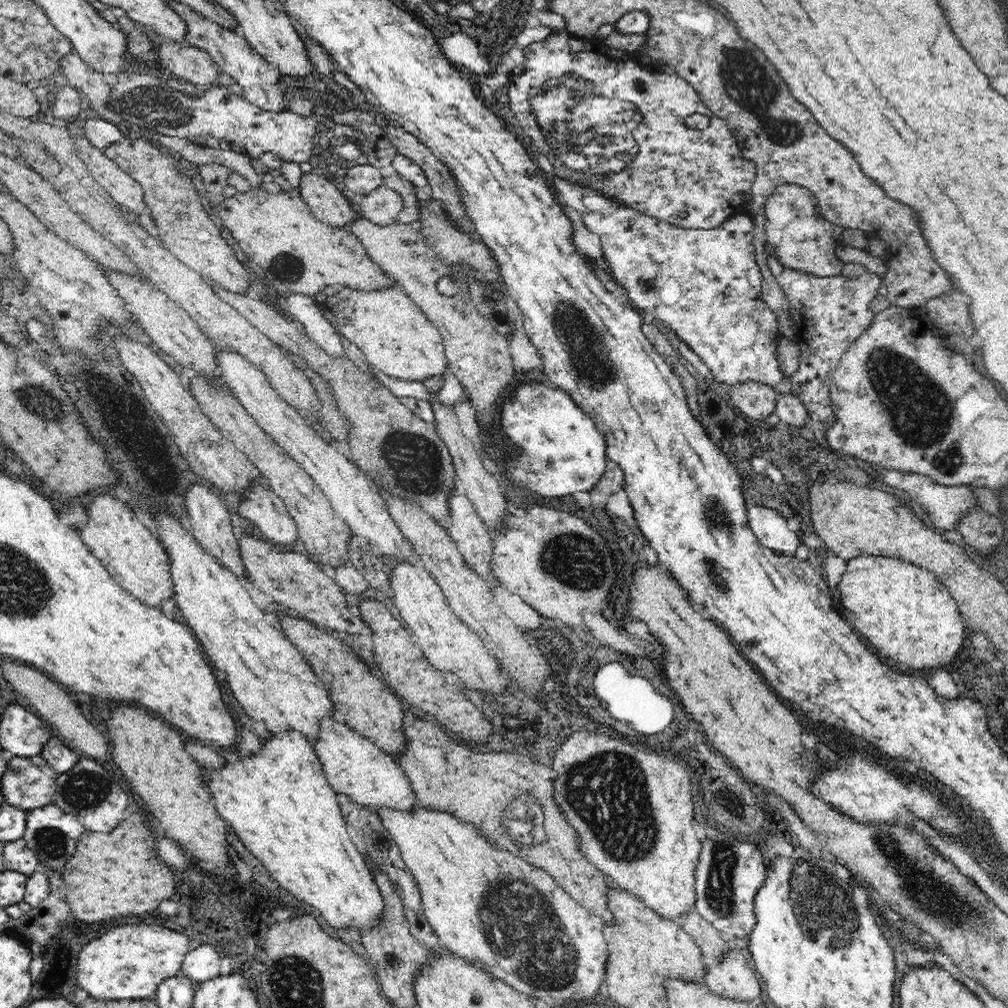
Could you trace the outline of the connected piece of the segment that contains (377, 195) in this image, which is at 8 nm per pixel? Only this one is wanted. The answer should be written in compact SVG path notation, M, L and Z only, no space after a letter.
M381 184L365 193L355 207L366 220L377 225L389 225L402 210L402 205L402 196Z

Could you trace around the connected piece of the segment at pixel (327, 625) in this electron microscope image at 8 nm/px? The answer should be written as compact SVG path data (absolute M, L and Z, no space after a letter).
M253 535L240 538L240 547L254 586L266 594L271 594L276 602L290 608L298 618L339 636L346 633L356 636L374 634L374 629L362 620L354 607L350 607L348 596L334 581L331 572L315 563L308 555L303 555L302 552L274 550L274 546L258 540Z

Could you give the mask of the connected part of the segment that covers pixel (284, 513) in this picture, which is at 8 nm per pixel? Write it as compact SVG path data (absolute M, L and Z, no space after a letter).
M261 485L250 492L253 492L250 501L234 505L236 512L254 523L264 538L270 538L270 542L292 548L299 538L298 528L285 503L267 486Z

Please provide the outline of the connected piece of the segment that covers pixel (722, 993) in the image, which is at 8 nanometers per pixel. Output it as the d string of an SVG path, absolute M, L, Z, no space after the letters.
M738 948L722 966L710 965L706 984L710 992L732 1002L754 1004L764 994L756 972L738 954Z

